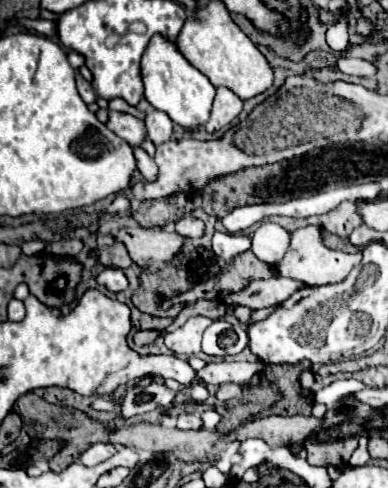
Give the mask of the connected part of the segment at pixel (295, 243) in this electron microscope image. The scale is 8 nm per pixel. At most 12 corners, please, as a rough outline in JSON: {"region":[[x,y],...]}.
{"region":[[322,229],[292,233],[278,275],[308,285],[344,281],[361,252],[328,249]]}

